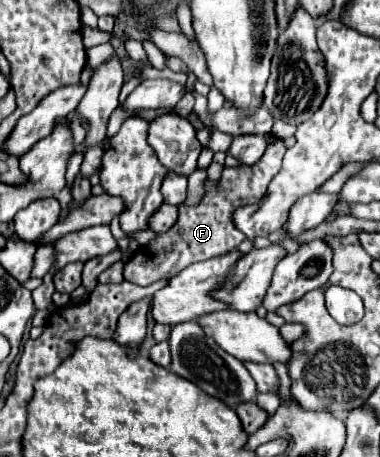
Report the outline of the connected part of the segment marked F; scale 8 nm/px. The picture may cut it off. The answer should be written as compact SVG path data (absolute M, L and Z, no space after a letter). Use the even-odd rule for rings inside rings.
M273 136L271 144L267 146L265 154L261 156L261 160L255 166L223 168L219 182L205 180L205 194L203 194L201 202L195 206L179 204L179 218L177 218L175 226L163 234L157 234L153 242L149 242L147 246L143 246L131 254L131 258L125 264L125 280L139 284L139 286L149 286L157 280L173 278L183 268L187 268L195 262L217 258L217 256L223 256L223 254L229 254L231 250L235 250L245 240L245 234L235 228L235 224L231 222L231 214L237 208L255 204L263 198L269 182L281 168L281 160L283 160L285 152L287 152L287 148L285 148L283 140Z

